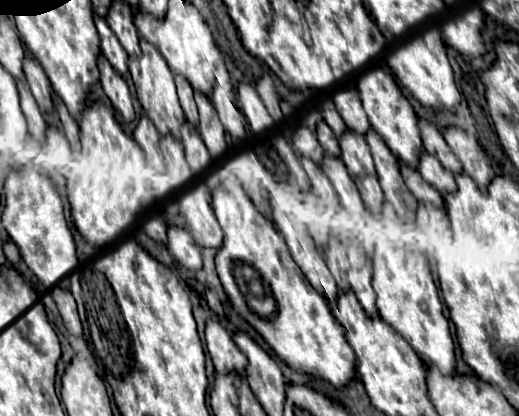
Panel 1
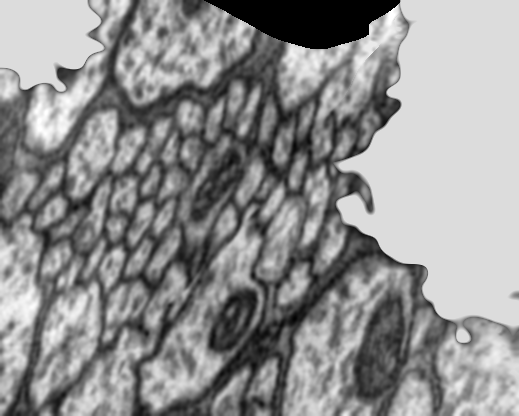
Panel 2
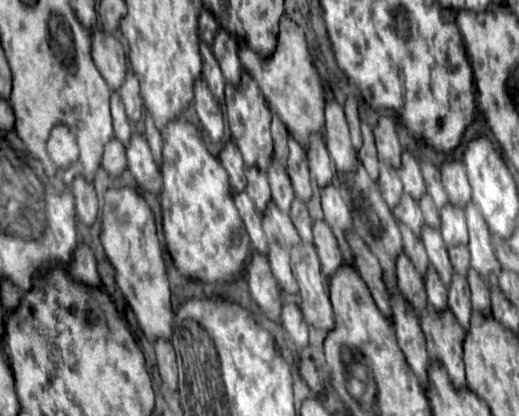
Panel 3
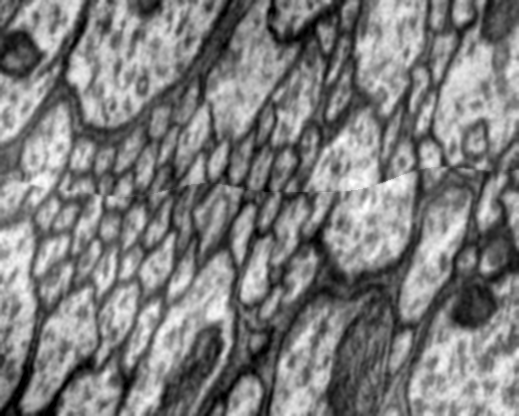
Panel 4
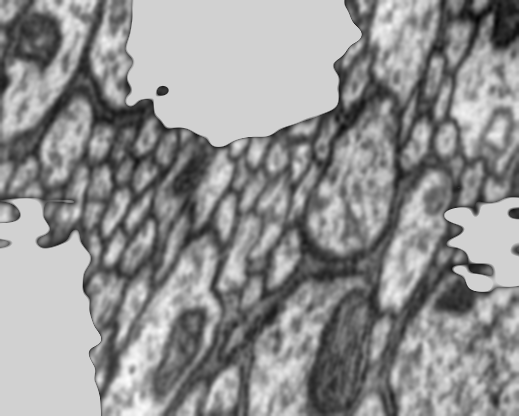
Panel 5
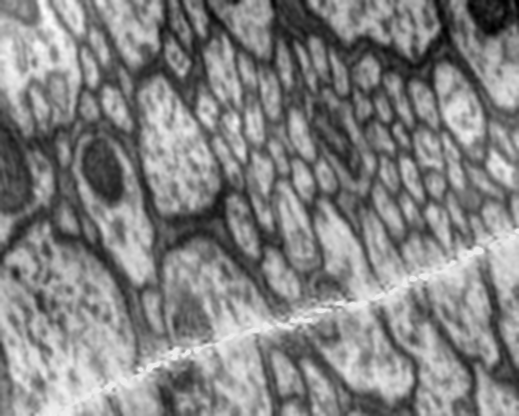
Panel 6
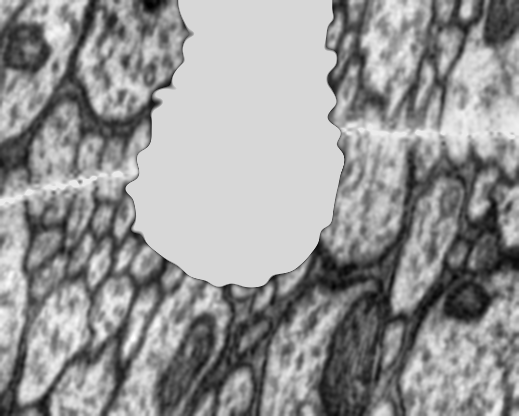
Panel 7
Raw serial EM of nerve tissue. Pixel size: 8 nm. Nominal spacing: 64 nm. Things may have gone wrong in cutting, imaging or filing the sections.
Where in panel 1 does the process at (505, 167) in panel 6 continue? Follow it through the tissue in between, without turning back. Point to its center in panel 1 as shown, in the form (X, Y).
(434, 174)

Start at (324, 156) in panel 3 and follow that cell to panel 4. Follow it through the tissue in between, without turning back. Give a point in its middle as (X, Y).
(219, 162)

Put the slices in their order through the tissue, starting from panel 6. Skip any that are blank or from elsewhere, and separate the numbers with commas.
6, 2, 1, 3, 5, 7, 4

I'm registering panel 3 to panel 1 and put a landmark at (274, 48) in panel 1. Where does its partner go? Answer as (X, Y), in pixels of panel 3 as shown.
(368, 68)

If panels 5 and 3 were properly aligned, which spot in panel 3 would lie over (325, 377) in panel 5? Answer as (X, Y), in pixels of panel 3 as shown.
(215, 410)

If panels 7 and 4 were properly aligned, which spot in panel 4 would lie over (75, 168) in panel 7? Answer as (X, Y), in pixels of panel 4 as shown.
(68, 163)

